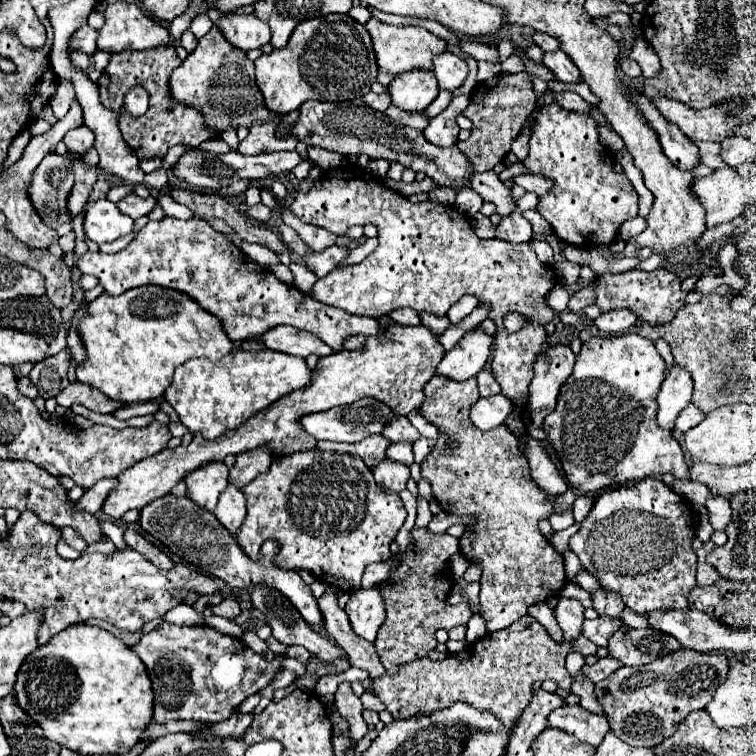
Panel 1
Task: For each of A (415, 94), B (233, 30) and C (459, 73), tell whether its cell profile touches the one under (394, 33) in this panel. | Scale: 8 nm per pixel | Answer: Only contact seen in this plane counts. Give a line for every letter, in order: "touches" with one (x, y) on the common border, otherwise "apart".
A: touches (414, 69)
B: apart
C: touches (435, 55)

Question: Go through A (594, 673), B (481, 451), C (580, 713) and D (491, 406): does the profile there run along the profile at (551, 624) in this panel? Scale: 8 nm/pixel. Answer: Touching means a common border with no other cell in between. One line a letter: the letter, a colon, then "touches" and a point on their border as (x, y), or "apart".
A: apart
B: touches (534, 604)
C: apart
D: apart

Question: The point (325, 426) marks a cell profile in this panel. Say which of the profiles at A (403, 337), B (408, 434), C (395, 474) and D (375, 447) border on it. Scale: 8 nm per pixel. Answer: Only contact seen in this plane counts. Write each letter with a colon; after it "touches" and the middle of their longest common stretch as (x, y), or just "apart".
A: touches (342, 405)
B: touches (389, 423)
C: apart
D: touches (349, 442)

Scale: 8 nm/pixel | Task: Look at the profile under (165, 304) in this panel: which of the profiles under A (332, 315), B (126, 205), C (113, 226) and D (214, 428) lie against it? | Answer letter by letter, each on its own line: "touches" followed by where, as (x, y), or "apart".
A: touches (184, 293)
B: apart
C: apart
D: touches (189, 359)

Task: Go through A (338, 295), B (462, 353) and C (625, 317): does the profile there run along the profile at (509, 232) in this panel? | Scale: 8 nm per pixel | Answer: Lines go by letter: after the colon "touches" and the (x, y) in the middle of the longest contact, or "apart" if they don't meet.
A: touches (511, 241)
B: apart
C: apart

